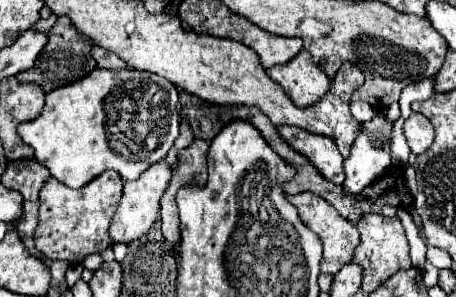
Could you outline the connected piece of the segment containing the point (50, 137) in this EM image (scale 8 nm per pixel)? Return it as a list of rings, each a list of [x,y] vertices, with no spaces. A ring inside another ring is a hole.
[[[96,68],[78,82],[52,90],[40,116],[20,124],[18,134],[34,148],[34,158],[50,170],[52,178],[70,188],[82,188],[104,170],[116,170],[122,180],[134,180],[150,164],[164,160],[178,138],[180,114],[176,106],[176,86],[152,72]],[[152,98],[166,102],[166,112],[160,106],[160,124],[152,124],[150,118]]]

